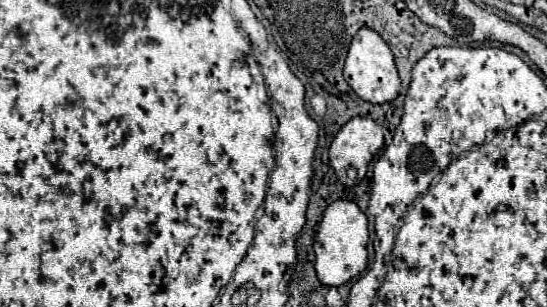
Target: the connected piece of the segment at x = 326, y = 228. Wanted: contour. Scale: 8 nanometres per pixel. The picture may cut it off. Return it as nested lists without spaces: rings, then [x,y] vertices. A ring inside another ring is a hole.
[[[338,199],[330,203],[324,211],[320,221],[316,239],[314,239],[314,253],[316,253],[316,275],[328,287],[340,287],[348,283],[352,277],[360,275],[368,267],[368,219],[358,209],[354,201]]]

